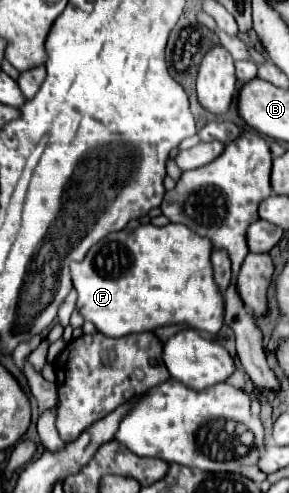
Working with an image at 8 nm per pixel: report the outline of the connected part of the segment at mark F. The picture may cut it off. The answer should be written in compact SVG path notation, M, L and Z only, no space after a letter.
M151 223L139 225L133 231L109 233L93 245L85 259L71 263L71 279L77 291L77 311L85 321L91 321L99 333L107 337L125 337L129 333L153 331L163 325L187 325L199 331L217 333L223 325L223 297L217 291L211 269L211 243L209 239L189 231L179 223L155 227Z

